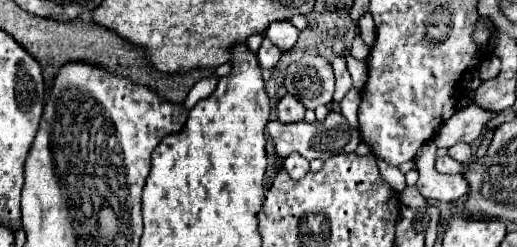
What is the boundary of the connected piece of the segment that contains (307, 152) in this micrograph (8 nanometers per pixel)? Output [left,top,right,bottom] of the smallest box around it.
[264,112,362,160]

